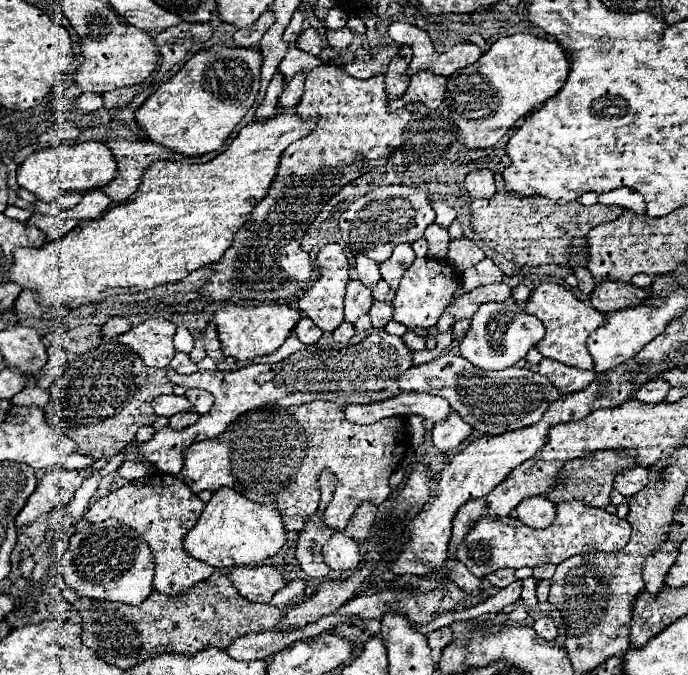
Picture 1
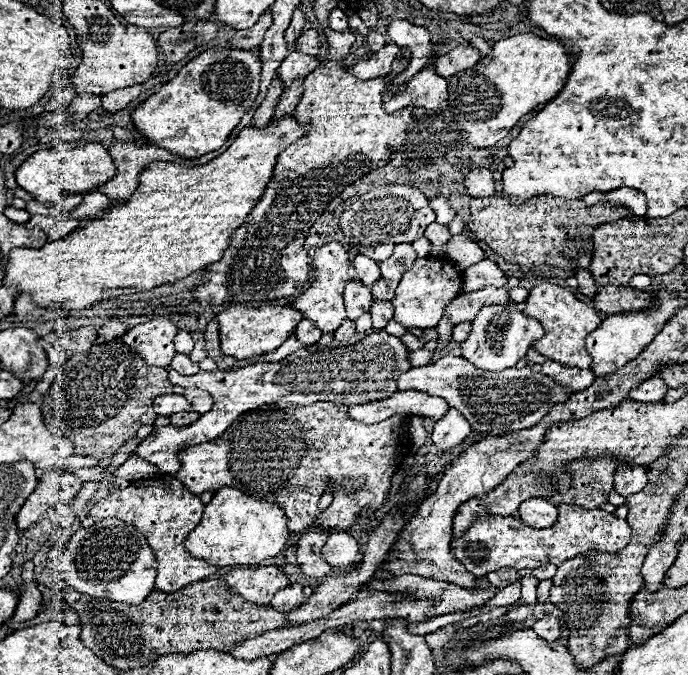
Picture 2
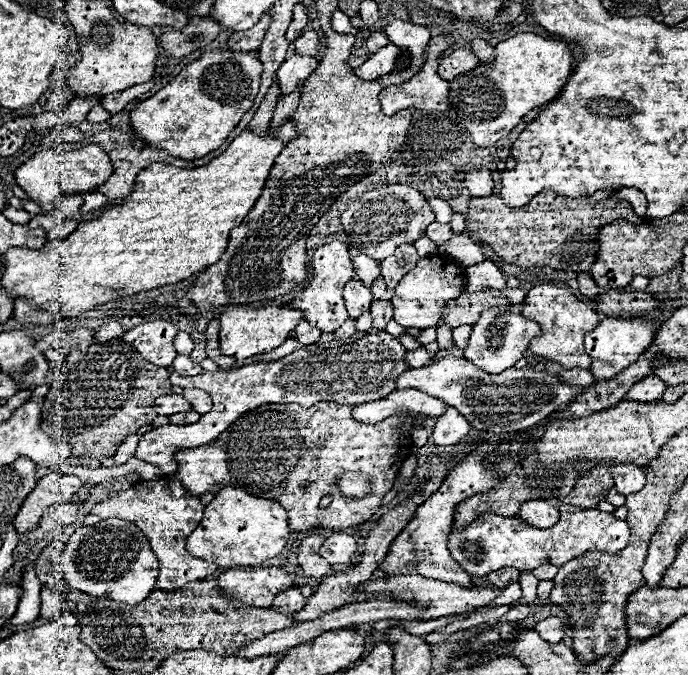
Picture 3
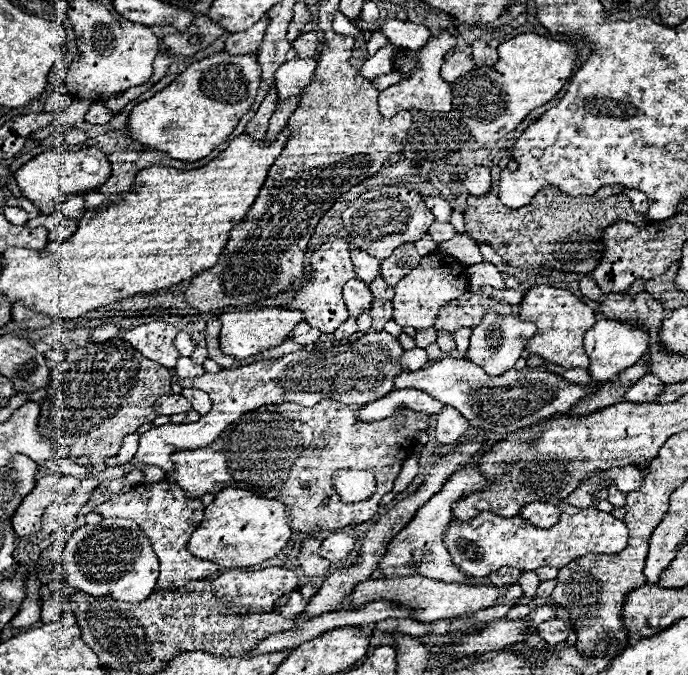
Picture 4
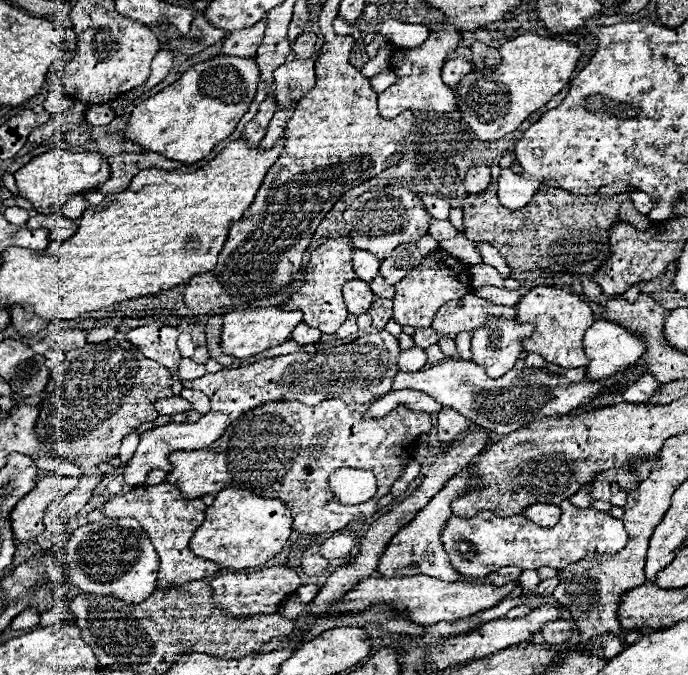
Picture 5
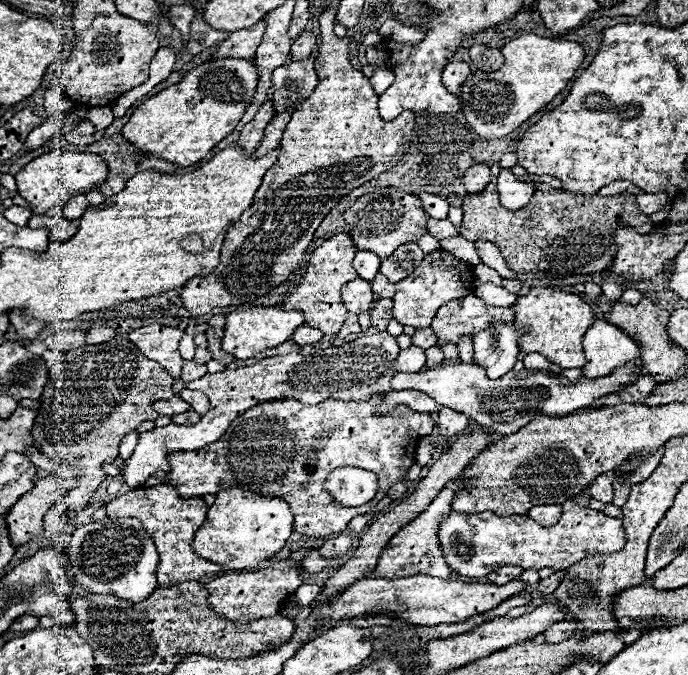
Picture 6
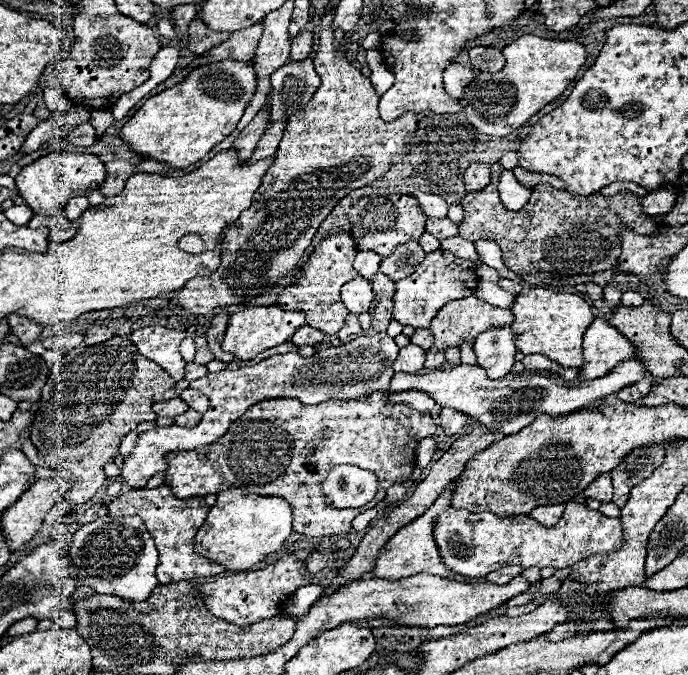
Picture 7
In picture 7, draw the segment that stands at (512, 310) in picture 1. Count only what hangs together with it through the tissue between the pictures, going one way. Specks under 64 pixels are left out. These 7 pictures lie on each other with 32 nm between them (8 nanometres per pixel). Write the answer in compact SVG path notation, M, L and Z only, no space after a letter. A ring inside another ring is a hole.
M492 328L476 338L474 352L478 366L484 368L490 378L502 378L512 370L514 354L518 350L514 346L514 334L510 328Z

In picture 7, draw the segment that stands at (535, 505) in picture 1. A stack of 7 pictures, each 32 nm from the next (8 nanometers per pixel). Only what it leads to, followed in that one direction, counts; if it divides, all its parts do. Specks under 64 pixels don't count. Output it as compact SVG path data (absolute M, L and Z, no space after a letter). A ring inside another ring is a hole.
M562 504L560 506L538 506L530 512L530 516L544 526L552 526L552 524L558 524L562 512L564 512Z

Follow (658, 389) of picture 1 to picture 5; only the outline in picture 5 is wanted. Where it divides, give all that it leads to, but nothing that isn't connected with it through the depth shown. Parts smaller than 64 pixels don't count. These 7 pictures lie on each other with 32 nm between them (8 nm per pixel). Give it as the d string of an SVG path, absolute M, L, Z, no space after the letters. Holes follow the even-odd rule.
M644 374L622 392L622 398L624 398L624 402L634 402L634 404L648 402L658 388L660 388L660 382L656 382L656 378L652 374Z

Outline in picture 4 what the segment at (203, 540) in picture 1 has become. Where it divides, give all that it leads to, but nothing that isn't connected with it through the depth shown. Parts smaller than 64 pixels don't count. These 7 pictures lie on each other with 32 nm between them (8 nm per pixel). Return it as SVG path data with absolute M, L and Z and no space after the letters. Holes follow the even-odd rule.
M224 488L222 492L216 494L214 502L206 506L202 524L194 530L194 534L188 540L188 550L198 558L220 564L222 568L248 568L274 558L286 546L286 542L290 540L290 534L292 534L290 514L286 512L286 506L280 500L260 498L240 488Z

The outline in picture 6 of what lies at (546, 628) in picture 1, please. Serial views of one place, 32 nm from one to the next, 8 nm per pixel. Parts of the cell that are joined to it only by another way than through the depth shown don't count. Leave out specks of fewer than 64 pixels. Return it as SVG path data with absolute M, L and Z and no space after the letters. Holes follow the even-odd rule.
M556 622L556 624L552 624L544 632L544 638L552 640L552 642L556 642L556 640L568 640L568 636L572 638L574 632L576 632L576 622Z

